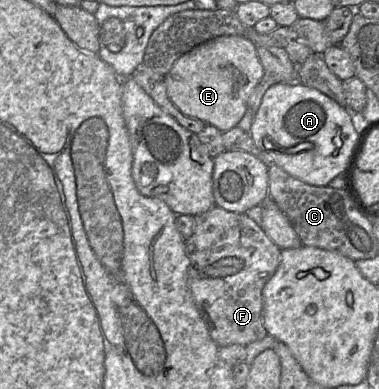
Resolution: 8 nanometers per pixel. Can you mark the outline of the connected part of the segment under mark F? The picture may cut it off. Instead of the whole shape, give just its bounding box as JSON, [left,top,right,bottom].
[185,205,281,347]

